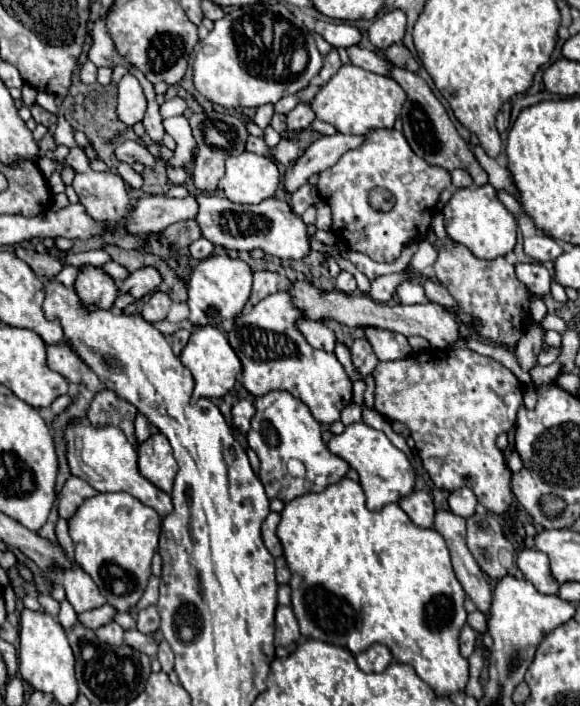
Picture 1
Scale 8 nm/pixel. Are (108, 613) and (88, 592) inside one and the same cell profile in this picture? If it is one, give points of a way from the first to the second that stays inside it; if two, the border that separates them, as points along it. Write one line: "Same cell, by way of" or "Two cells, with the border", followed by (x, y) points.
Two cells, with the border (78, 615), (82, 614), (83, 612), (88, 612), (89, 610), (94, 610), (95, 608), (100, 608), (101, 606), (104, 606), (108, 603)

